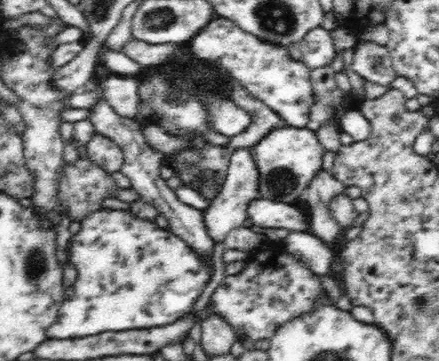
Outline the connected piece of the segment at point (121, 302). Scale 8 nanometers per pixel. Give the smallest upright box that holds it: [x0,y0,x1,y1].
[47,210,213,339]

